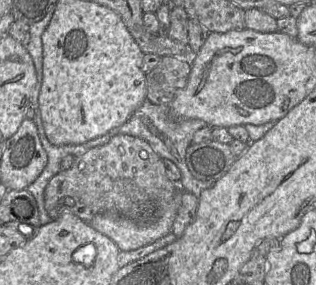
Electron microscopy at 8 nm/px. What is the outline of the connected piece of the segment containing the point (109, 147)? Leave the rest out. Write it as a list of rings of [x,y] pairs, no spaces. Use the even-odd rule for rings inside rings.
[[[126,134],[115,135],[108,143],[75,157],[71,168],[52,177],[44,191],[45,209],[53,220],[63,214],[73,214],[85,222],[97,214],[145,219],[162,205],[167,205],[178,191],[179,185],[166,176],[162,160],[145,140]]]

